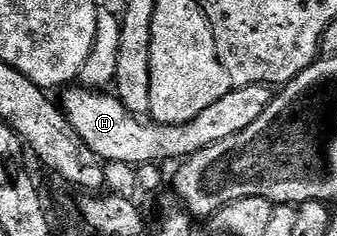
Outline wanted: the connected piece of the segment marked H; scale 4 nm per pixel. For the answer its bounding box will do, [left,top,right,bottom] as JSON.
[60,83,275,165]

